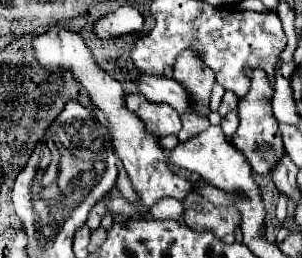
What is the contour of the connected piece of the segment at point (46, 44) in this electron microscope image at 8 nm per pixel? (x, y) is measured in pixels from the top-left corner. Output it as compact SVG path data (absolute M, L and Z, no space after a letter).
M52 27L44 35L36 37L32 45L36 49L36 59L38 59L40 65L44 65L44 67L54 67L54 65L68 67L72 71L74 79L88 89L92 103L98 107L98 111L102 111L106 115L106 119L110 123L110 133L112 133L112 139L114 139L112 141L114 151L120 157L120 161L122 161L122 165L124 165L140 201L136 205L128 203L122 197L122 193L114 187L112 193L110 193L110 199L106 199L106 211L108 213L120 215L124 221L130 221L130 219L134 219L134 215L140 215L140 213L148 211L152 205L156 205L164 197L184 199L192 191L190 181L186 181L182 177L176 177L174 171L170 171L170 167L166 167L166 153L160 147L158 139L154 135L150 135L146 131L146 127L142 125L142 121L126 109L120 81L112 79L108 73L104 73L96 65L96 61L90 55L90 49L84 45L84 39L78 33L68 31L64 27Z

